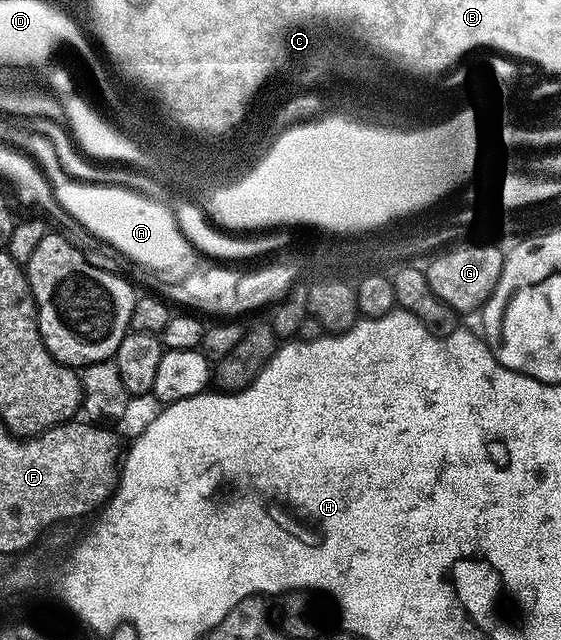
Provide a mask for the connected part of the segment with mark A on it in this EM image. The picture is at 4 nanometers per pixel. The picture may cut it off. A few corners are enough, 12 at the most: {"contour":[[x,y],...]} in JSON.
{"contour":[[41,164],[58,204],[128,261],[194,269],[168,204]]}

